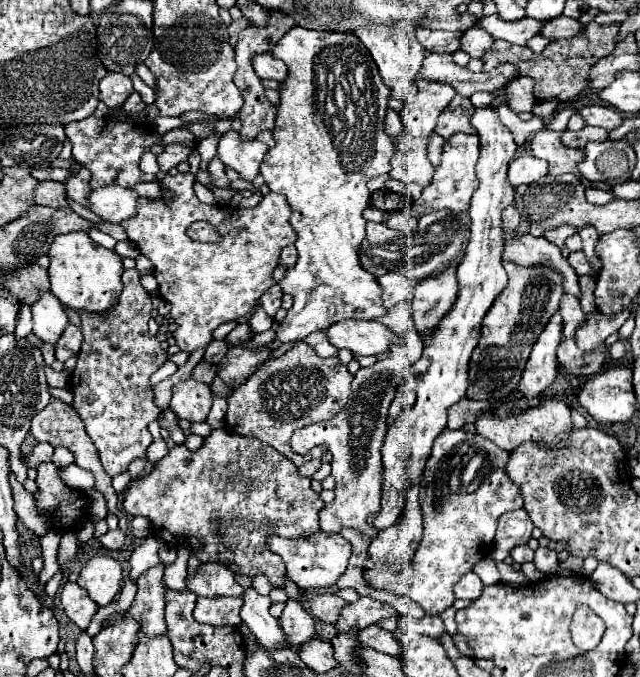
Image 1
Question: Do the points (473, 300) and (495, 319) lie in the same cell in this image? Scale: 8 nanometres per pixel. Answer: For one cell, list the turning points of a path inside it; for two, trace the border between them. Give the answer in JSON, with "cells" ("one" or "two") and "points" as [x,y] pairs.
{"cells":"two","points":[[473,352],[481,337],[483,318],[494,304],[495,298],[498,298],[499,294],[507,287],[507,277]]}

